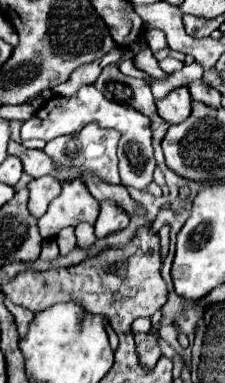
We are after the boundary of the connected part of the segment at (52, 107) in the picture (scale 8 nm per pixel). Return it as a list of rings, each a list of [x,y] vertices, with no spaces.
[[[94,85],[82,87],[76,95],[72,97],[62,97],[54,95],[48,99],[36,115],[22,125],[22,139],[56,139],[60,135],[70,135],[78,133],[84,129],[88,123],[96,121],[100,127],[112,127],[122,133],[120,137],[120,147],[118,147],[118,159],[120,159],[120,181],[126,187],[134,189],[146,189],[152,183],[152,175],[156,169],[156,159],[154,159],[154,147],[152,147],[152,131],[150,131],[150,119],[138,113],[136,109],[128,109],[124,105],[108,101]]]

